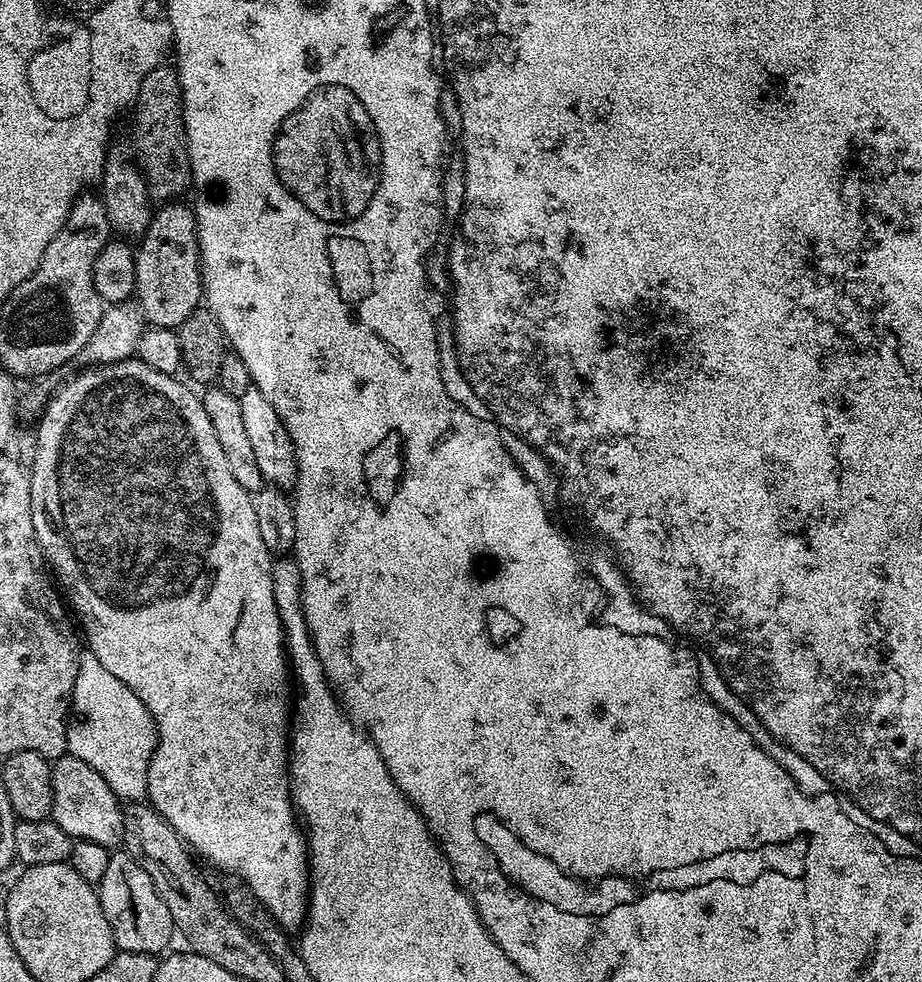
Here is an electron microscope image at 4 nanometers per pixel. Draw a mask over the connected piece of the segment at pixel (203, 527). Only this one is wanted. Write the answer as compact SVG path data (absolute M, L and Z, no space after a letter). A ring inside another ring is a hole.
M139 358L114 362L113 364L88 366L80 371L84 372L78 373L73 380L66 381L57 392L53 391L51 393L50 399L44 405L44 411L39 417L38 423L40 425L36 428L36 453L32 456L32 464L30 463L30 479L32 482L30 506L32 507L34 530L40 543L40 550L44 554L44 559L47 567L50 569L51 575L55 577L58 584L58 579L60 579L61 585L59 584L59 587L62 589L63 595L66 597L75 619L78 621L78 624L78 619L80 619L80 624L84 627L84 636L88 639L88 644L86 644L87 651L92 652L94 658L98 658L98 662L102 662L102 666L106 666L106 670L110 670L110 674L114 674L114 678L126 682L126 686L130 686L130 690L134 690L134 694L138 694L138 698L142 698L142 706L146 706L146 710L150 710L152 720L156 724L157 741L154 754L150 758L147 803L155 808L157 814L177 832L181 840L184 841L185 845L197 857L202 856L204 859L209 860L214 867L221 868L222 871L229 872L232 876L241 876L244 879L245 886L252 890L253 898L261 904L257 905L281 929L299 929L308 915L308 885L310 883L310 873L308 871L308 842L306 832L302 827L301 821L298 819L298 813L293 805L292 789L290 787L290 700L289 704L287 700L288 680L290 684L290 660L286 655L284 627L280 624L278 606L274 598L274 586L277 583L274 577L272 577L274 557L272 553L266 550L266 545L262 543L262 534L258 534L258 518L254 514L252 497L249 492L242 490L242 486L238 486L238 481L234 479L234 474L230 474L230 465L226 462L226 453L222 451L222 445L218 442L218 434L214 434L214 426L210 426L210 414L206 414L206 406L204 405L203 399L197 393L195 396L180 381L180 378L171 376L170 374L162 374L158 370L154 370L154 366L146 366L146 362L142 362Z

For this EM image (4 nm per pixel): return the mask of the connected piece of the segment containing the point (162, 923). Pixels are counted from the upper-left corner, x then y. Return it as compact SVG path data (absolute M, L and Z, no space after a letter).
M116 850L109 855L106 874L102 874L98 891L102 914L106 914L106 922L110 922L119 951L151 956L165 951L163 948L174 937L172 915L170 910L166 910L166 902L162 902L150 874L146 874L146 870L142 870L128 852Z

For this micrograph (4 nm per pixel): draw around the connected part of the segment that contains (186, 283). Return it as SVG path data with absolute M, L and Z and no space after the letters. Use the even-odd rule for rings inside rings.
M164 202L152 213L152 220L147 230L138 240L136 254L136 290L135 303L145 321L153 328L179 329L190 314L201 307L204 298L204 279L200 273L202 249L196 237L196 213L184 202Z

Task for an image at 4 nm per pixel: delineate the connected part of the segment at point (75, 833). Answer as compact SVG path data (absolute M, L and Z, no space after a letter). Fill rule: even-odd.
M70 755L59 756L52 764L52 815L50 819L73 841L98 842L98 846L115 849L123 841L122 818L124 810L121 800L106 786L106 778L98 774L82 758Z

